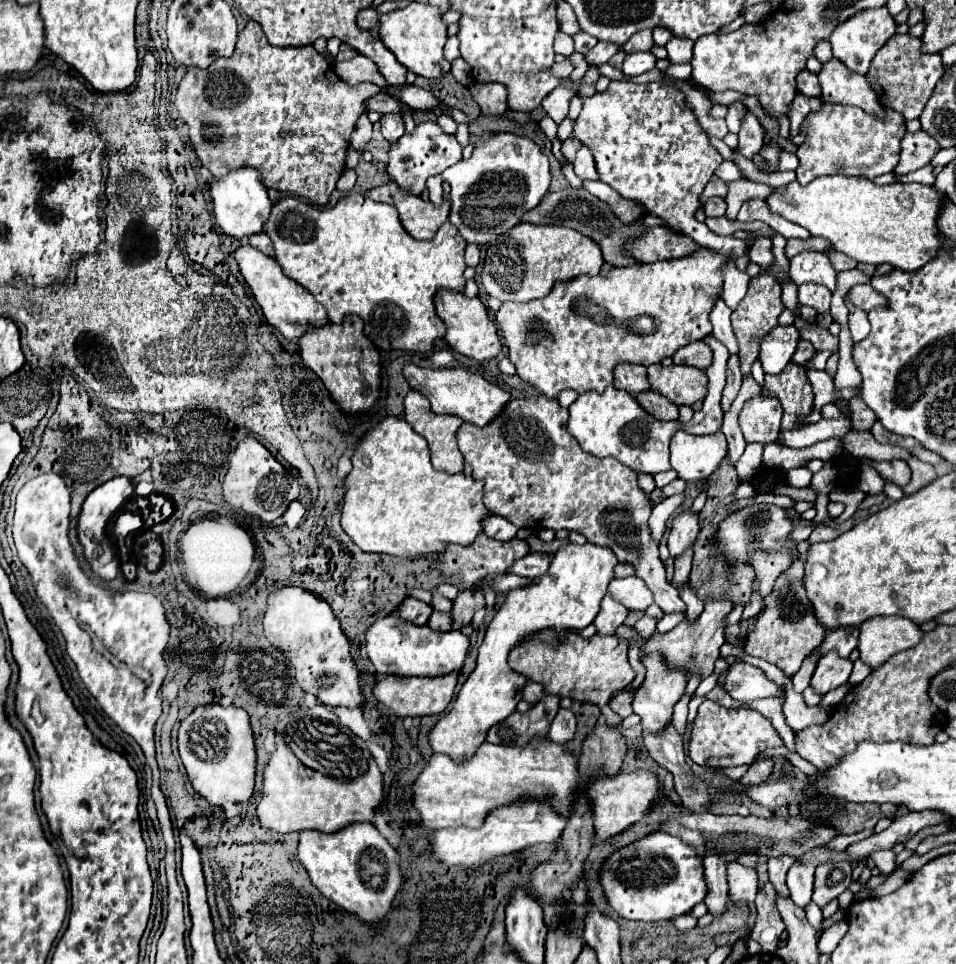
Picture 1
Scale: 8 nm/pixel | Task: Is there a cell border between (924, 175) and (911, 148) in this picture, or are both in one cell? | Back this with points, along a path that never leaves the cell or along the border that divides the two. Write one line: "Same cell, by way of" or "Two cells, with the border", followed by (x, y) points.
Two cells, with the border (897, 177), (913, 173), (913, 171), (917, 171), (917, 169), (930, 164)

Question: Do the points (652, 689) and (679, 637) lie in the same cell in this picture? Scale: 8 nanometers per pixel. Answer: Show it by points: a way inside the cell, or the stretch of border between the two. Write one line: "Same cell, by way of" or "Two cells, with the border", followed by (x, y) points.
Two cells, with the border (642, 653), (663, 652), (664, 658), (669, 665), (682, 667), (686, 669), (689, 675)

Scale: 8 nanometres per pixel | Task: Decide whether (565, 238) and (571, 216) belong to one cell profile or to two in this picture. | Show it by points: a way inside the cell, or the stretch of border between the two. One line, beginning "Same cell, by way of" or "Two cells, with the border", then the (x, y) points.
Two cells, with the border (529, 223), (538, 226), (558, 225), (559, 227), (568, 227), (569, 229), (579, 231), (585, 237), (589, 237), (589, 239), (598, 243), (602, 254)

